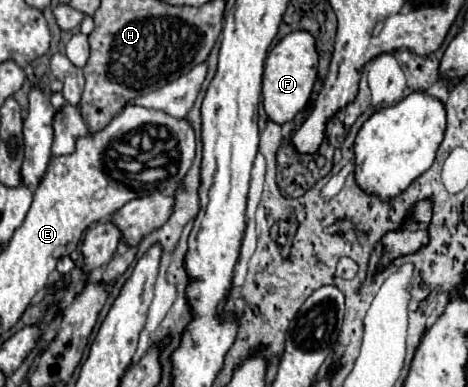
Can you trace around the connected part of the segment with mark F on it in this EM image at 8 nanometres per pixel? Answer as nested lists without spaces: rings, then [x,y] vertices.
[[[297,30],[287,34],[267,56],[263,74],[263,106],[269,120],[285,124],[303,112],[309,104],[313,86],[317,82],[319,54],[315,48],[315,38],[307,30]]]

